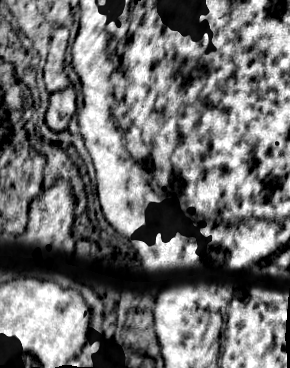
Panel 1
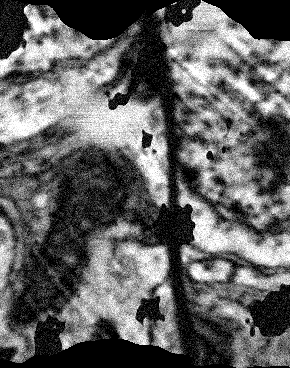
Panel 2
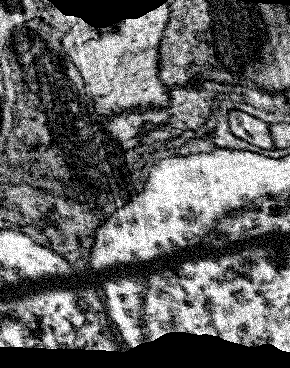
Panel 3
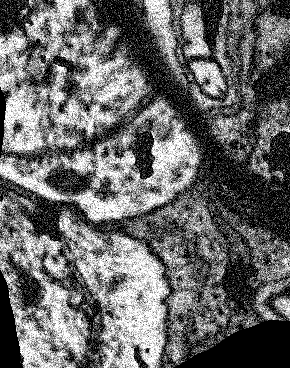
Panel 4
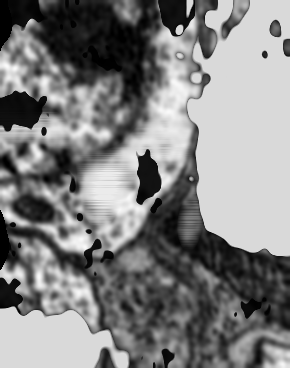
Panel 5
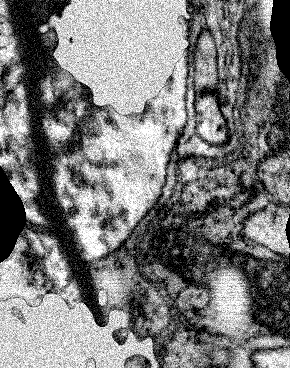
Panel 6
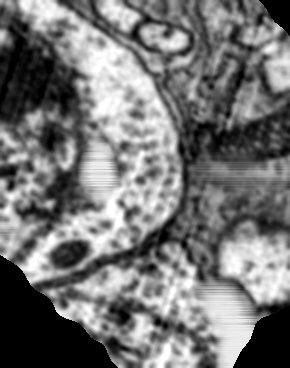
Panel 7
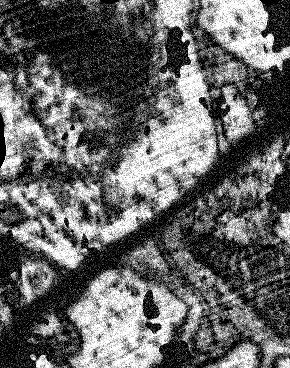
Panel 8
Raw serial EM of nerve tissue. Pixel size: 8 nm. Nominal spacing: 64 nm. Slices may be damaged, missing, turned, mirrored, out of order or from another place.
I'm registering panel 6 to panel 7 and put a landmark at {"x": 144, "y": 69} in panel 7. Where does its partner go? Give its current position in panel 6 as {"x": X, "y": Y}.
{"x": 176, "y": 139}

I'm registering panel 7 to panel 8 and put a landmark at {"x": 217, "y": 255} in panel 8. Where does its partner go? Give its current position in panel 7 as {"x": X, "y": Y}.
{"x": 266, "y": 138}

